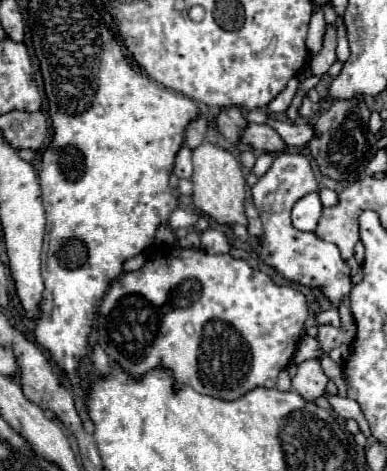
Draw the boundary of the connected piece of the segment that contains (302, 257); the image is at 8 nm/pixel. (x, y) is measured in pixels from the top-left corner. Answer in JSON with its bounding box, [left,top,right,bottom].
[251,152,353,304]

